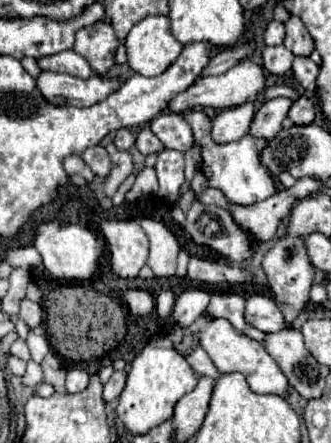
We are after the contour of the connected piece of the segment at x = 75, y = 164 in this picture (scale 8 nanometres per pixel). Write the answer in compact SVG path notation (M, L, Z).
M71 155L71 157L65 159L65 171L67 171L69 175L83 175L83 177L87 179L87 183L91 183L91 181L95 179L95 175L87 169L85 161L83 161L79 155Z

